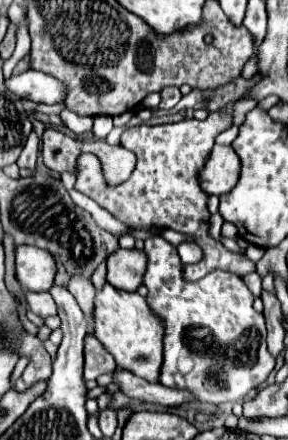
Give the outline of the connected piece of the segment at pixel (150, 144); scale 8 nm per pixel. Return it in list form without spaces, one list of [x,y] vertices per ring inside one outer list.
[[[229,101],[225,107],[209,113],[205,121],[183,119],[171,125],[137,125],[125,129],[121,135],[121,145],[137,155],[137,167],[131,177],[121,185],[109,185],[103,179],[103,169],[95,155],[83,153],[77,159],[75,189],[91,197],[123,225],[173,229],[191,237],[201,247],[203,259],[193,265],[183,265],[183,279],[187,281],[199,281],[203,275],[215,269],[231,271],[241,277],[255,271],[255,263],[251,263],[245,255],[227,251],[219,241],[209,235],[209,197],[199,187],[199,169],[203,169],[203,163],[207,161],[207,155],[211,153],[217,135],[233,125],[233,105],[235,101]]]

